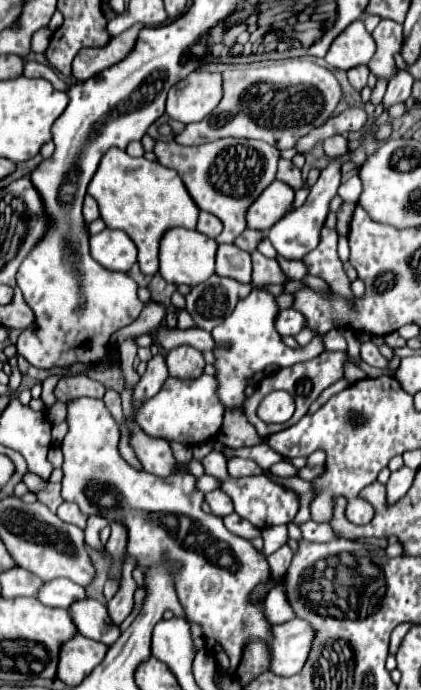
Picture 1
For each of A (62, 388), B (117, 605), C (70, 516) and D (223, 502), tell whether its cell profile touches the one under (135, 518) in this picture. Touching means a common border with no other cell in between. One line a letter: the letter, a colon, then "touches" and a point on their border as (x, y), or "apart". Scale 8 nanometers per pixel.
A: touches (84, 396)
B: touches (133, 558)
C: touches (77, 506)
D: touches (216, 515)

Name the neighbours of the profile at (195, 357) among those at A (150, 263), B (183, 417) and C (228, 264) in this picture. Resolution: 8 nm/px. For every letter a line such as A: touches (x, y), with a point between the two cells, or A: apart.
A: apart
B: touches (185, 379)
C: apart

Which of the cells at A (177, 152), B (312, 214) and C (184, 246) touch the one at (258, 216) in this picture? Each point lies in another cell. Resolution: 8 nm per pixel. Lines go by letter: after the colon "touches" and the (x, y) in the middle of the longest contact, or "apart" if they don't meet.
A: touches (253, 202)
B: touches (279, 220)
C: apart

